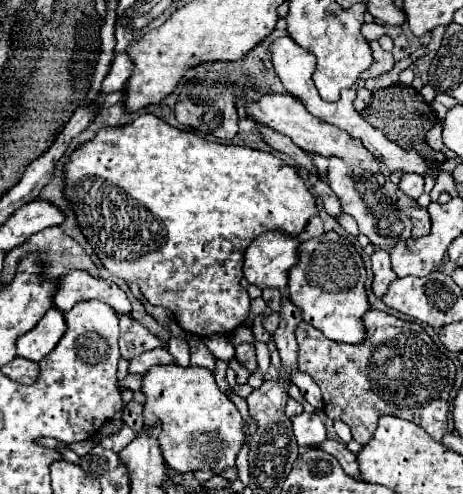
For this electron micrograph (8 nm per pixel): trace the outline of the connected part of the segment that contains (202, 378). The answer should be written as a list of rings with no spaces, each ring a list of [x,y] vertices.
[[[156,365],[150,367],[144,373],[142,379],[142,393],[146,395],[144,403],[144,429],[150,431],[156,421],[160,421],[162,431],[158,435],[160,449],[164,463],[178,471],[222,471],[226,467],[234,467],[236,455],[244,443],[244,433],[242,433],[242,417],[236,409],[236,405],[218,389],[214,375],[208,369],[202,367],[178,367],[178,365]]]

